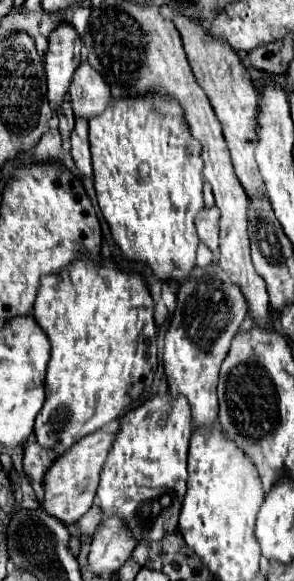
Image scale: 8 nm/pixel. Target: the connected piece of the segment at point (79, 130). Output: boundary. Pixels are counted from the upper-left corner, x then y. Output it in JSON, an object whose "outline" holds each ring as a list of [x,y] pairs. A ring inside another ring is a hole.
{"outline":[[[76,117],[76,125],[72,131],[72,157],[78,171],[90,177],[92,161],[90,161],[90,143],[88,143],[88,121],[82,117]]]}

